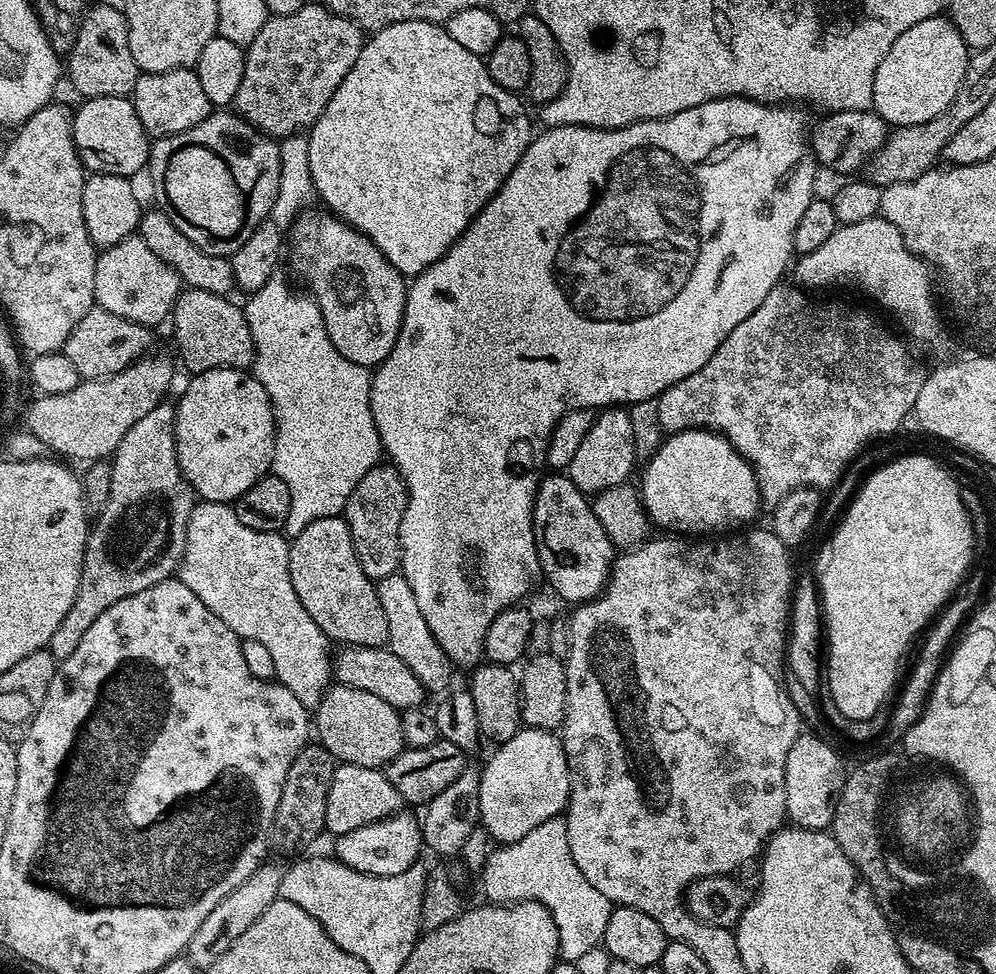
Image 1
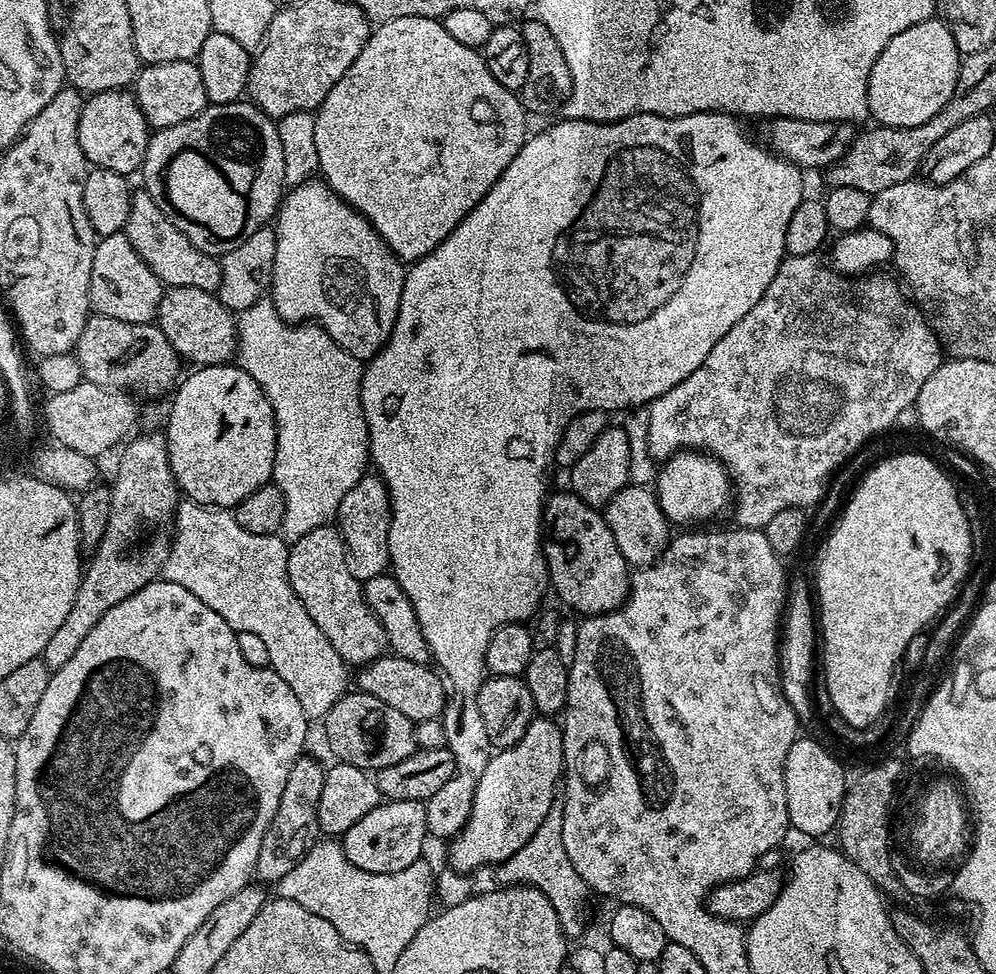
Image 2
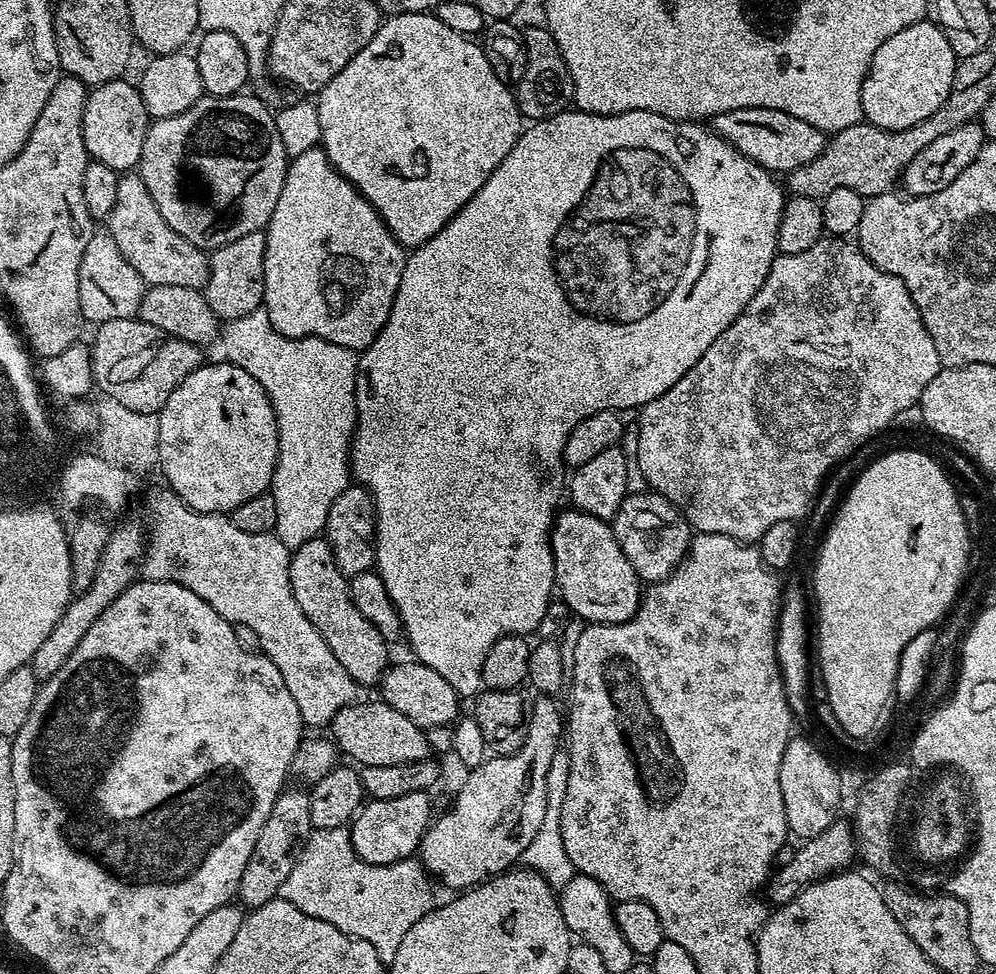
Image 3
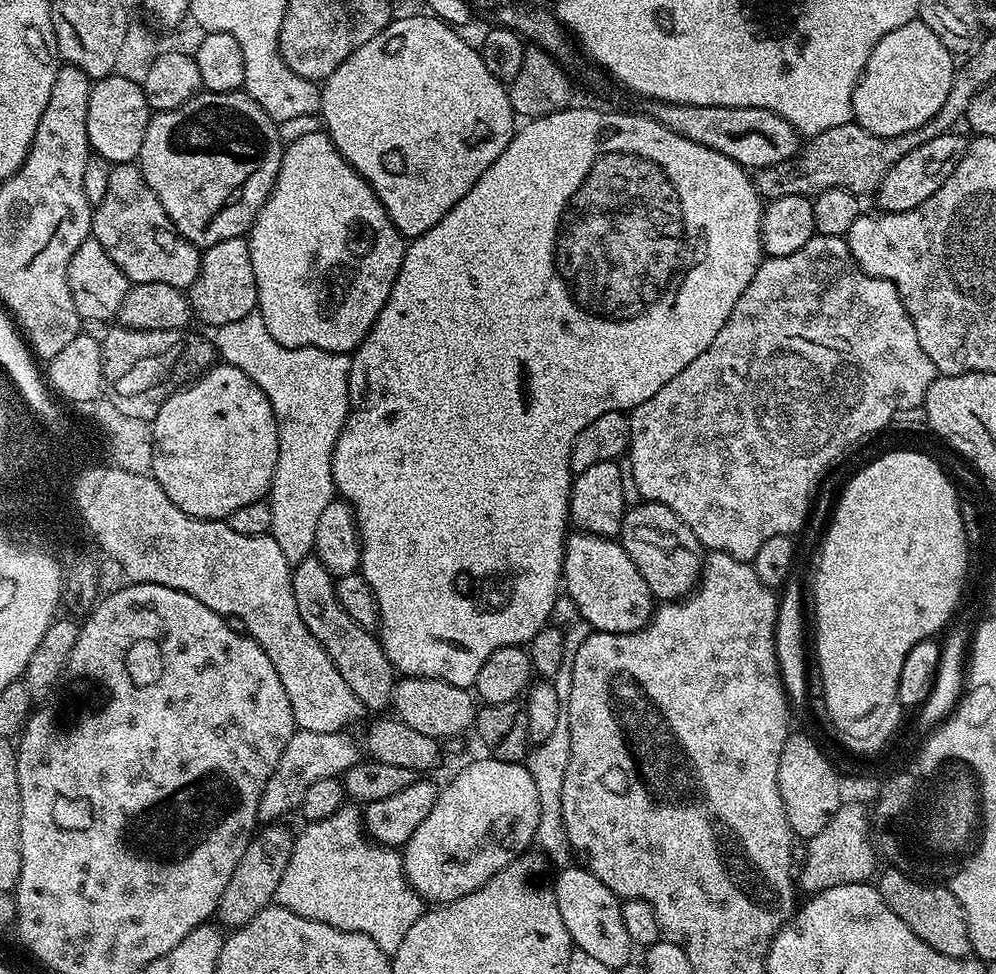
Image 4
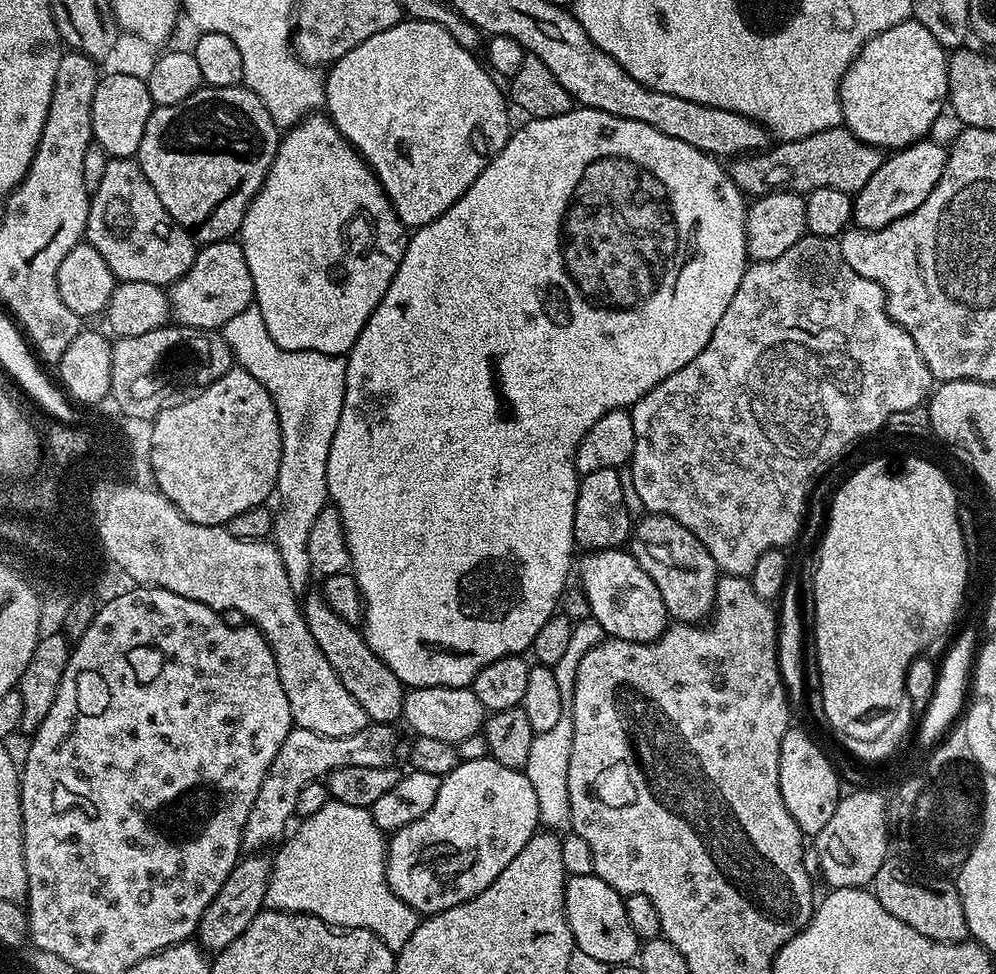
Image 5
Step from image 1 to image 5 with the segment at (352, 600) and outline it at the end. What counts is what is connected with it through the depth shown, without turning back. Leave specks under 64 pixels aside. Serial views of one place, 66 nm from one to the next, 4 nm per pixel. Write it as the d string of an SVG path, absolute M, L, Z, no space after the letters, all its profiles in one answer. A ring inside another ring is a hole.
M309 591L303 597L302 611L310 634L314 634L314 642L318 642L318 650L326 654L326 662L334 666L338 678L342 678L342 686L346 686L354 702L366 710L369 721L373 724L395 725L395 720L399 721L404 715L405 681L396 676L394 670L390 670L390 666L386 666L386 662L374 654L374 650L370 650L364 641L363 631L357 625L338 618L338 614L330 610L319 591Z

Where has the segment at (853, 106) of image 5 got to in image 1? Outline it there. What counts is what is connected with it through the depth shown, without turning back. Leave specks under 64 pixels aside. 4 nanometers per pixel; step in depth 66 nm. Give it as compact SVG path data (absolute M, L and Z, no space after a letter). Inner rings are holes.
M938 15L926 18L926 22L918 22L918 26L910 26L910 30L890 46L886 58L882 58L882 66L878 66L878 74L874 74L872 108L889 126L905 128L930 122L934 114L942 114L942 110L954 102L954 94L958 94L958 86L962 86L969 59L968 43L962 34L958 34L951 19Z

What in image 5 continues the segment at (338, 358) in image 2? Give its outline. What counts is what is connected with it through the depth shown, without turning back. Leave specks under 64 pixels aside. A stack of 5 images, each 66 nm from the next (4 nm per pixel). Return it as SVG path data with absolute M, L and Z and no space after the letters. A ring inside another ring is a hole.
M254 306L234 314L222 326L222 340L232 351L237 365L243 368L270 394L280 423L282 458L278 466L275 495L280 496L280 512L275 513L271 539L286 566L286 578L297 594L309 591L308 579L314 576L310 562L310 530L318 514L329 503L326 482L326 462L338 418L342 418L342 402L346 394L346 366L344 356L331 356L317 352L282 350L266 330L262 314Z

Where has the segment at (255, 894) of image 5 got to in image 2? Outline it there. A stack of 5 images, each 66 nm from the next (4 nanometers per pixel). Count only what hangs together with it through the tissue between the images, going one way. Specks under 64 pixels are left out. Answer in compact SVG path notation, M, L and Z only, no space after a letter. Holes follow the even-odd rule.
M301 754L290 766L286 786L282 789L282 798L278 798L278 810L274 810L274 818L270 818L266 838L262 838L262 850L258 850L254 876L257 881L265 880L260 881L265 885L279 885L280 880L286 878L290 870L294 870L294 866L308 851L310 842L321 835L318 824L318 798L322 791L326 768L308 755Z

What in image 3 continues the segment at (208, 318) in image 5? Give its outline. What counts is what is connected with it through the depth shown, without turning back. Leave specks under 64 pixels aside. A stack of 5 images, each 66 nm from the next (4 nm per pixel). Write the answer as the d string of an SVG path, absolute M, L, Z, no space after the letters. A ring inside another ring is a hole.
M263 231L234 238L211 253L208 261L208 282L202 291L210 310L224 322L250 314L264 302L264 237Z

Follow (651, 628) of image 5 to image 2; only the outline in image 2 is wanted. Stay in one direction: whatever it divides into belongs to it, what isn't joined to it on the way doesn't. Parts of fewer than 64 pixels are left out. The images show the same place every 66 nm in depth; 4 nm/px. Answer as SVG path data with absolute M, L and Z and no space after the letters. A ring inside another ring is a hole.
M553 491L544 502L544 522L542 532L542 555L548 567L548 582L551 591L568 608L581 612L581 617L600 616L604 612L612 612L623 606L628 599L630 587L630 565L622 558L622 550L618 550L618 542L614 542L614 534L610 534L610 526L606 526L603 515L591 508L586 502L576 497L575 492Z

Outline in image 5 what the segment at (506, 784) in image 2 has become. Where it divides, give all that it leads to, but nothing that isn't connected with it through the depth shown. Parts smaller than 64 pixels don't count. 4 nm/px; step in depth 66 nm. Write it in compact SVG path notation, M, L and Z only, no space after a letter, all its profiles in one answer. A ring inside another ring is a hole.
M461 760L456 768L441 779L438 798L420 819L391 833L388 845L388 885L417 914L430 917L436 912L450 910L467 900L473 900L482 890L510 866L518 850L530 842L538 830L538 798L534 786L521 769L502 766L497 760Z

